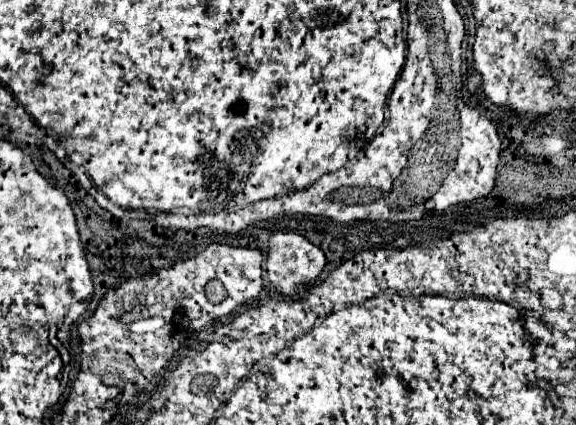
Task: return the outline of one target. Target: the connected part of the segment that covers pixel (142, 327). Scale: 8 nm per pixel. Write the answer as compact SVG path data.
M161 315L130 322L128 323L128 329L130 329L130 339L132 339L132 333L136 333L136 335L146 335L146 337L150 336L148 339L152 339L152 333L162 327L163 324L164 319Z

